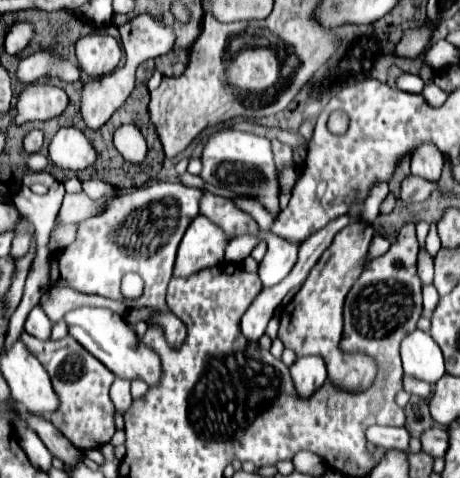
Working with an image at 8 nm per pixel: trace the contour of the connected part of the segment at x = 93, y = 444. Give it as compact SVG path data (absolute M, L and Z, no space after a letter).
M21 334L21 342L29 346L31 354L43 364L49 372L53 388L61 400L59 410L53 414L53 426L79 450L101 448L115 434L115 408L109 398L109 388L115 380L113 372L109 372L97 358L93 358L75 338L67 336L63 340L37 340L29 334Z

